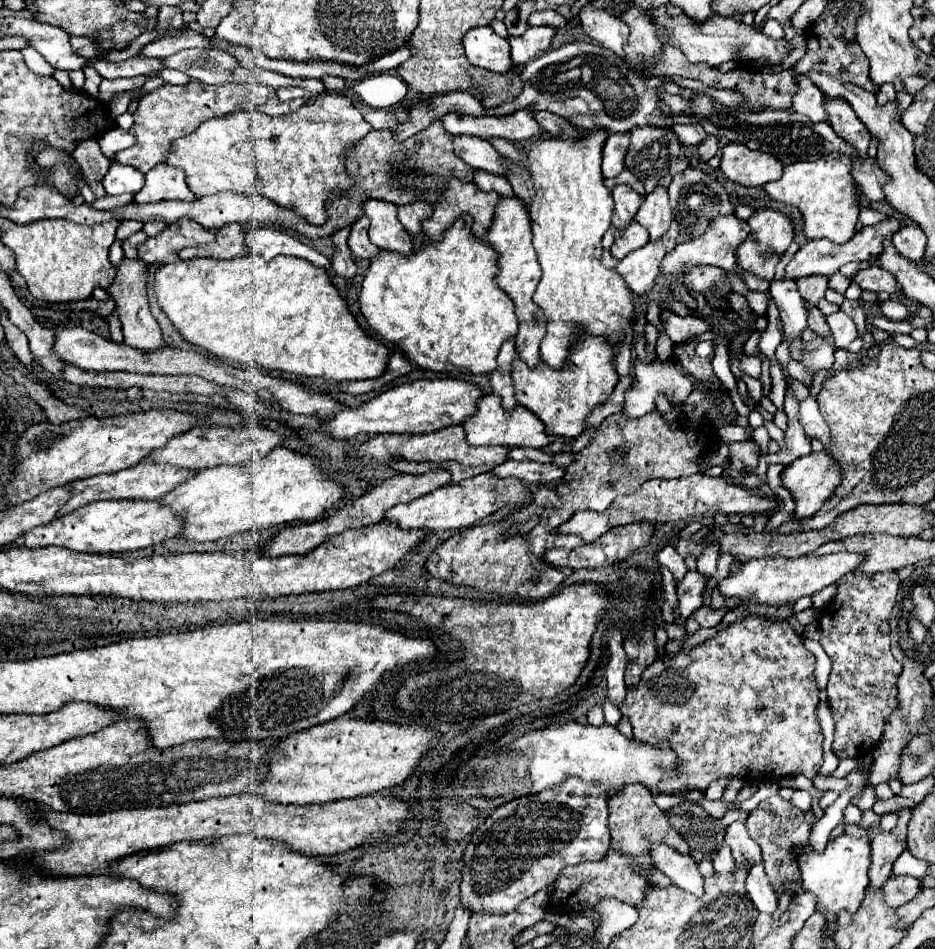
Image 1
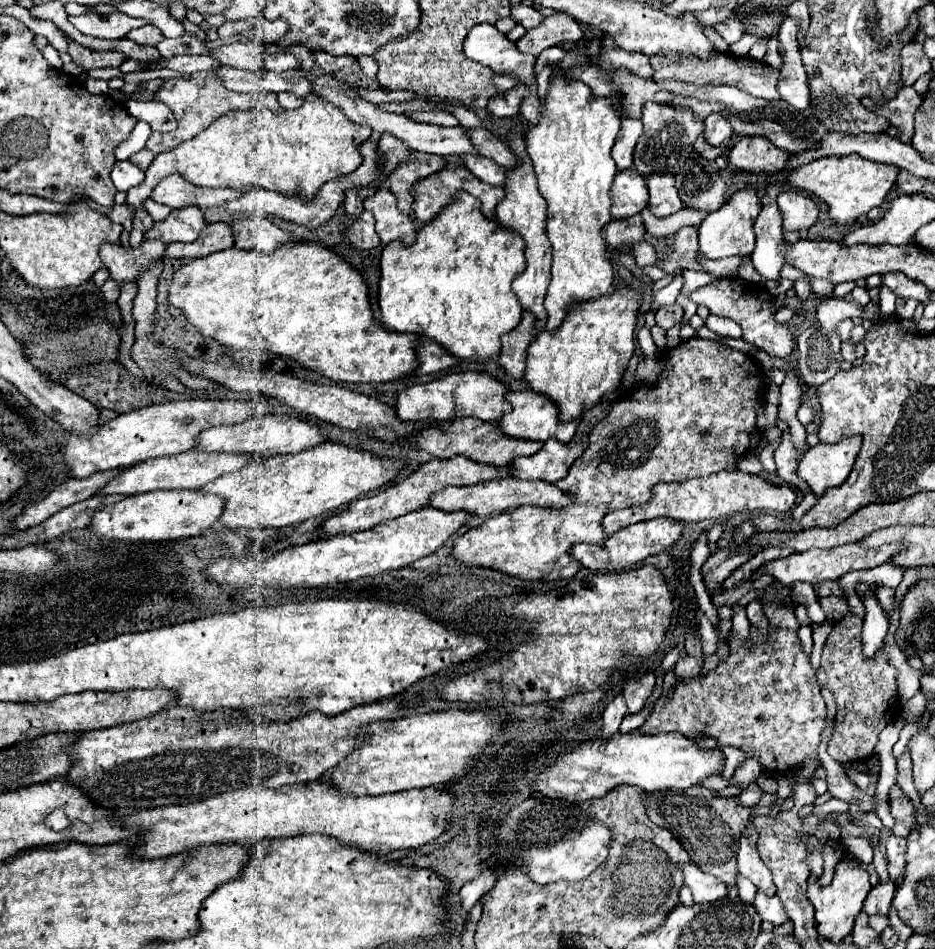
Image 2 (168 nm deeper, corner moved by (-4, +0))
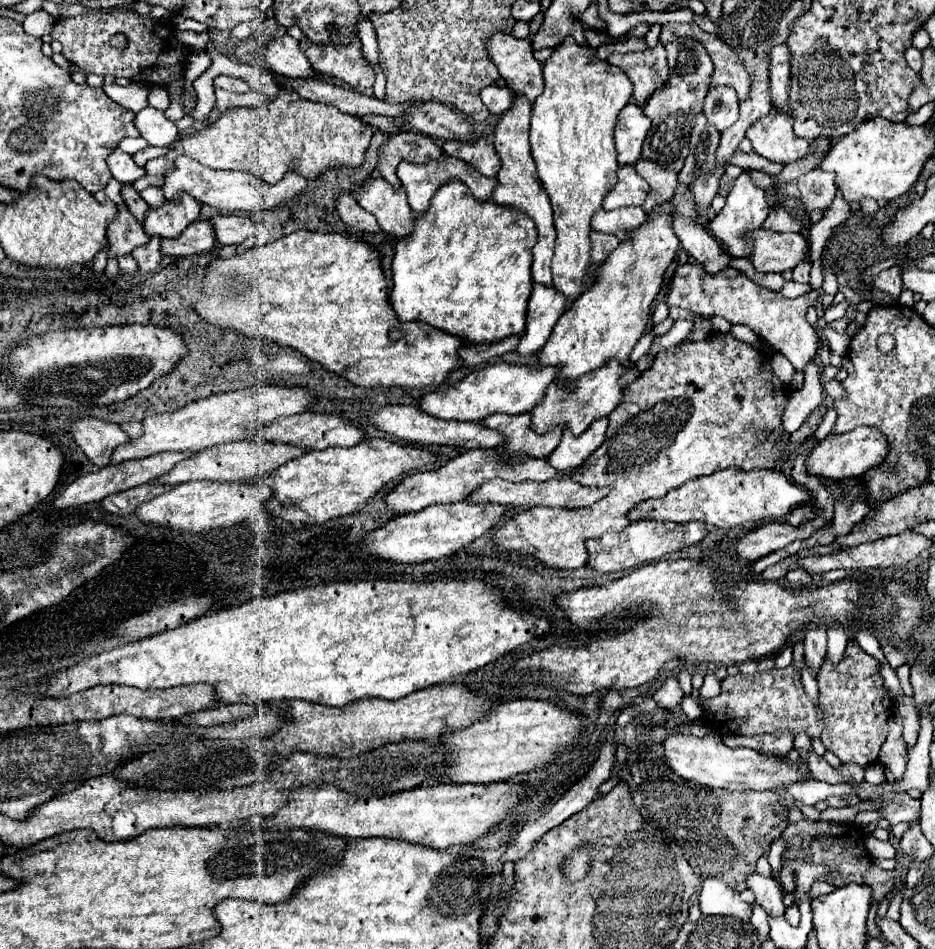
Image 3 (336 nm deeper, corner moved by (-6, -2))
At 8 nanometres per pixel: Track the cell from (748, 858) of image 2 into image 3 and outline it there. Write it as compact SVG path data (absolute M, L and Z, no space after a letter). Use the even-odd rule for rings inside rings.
M752 874L748 878L748 888L754 892L756 902L768 912L768 916L784 916L784 902L782 902L782 888L774 878L762 878Z

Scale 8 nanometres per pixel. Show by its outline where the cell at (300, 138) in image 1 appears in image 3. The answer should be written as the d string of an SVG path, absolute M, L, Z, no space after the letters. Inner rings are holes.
M280 90L266 106L258 108L228 108L218 116L216 124L212 122L204 130L176 140L172 152L150 160L146 174L166 176L178 154L186 154L214 170L252 172L268 184L276 184L286 174L290 162L296 162L302 176L310 180L328 166L360 166L364 162L364 152L372 138L370 124L364 124L358 116L342 114L330 104L304 98L290 102L288 94L288 90Z

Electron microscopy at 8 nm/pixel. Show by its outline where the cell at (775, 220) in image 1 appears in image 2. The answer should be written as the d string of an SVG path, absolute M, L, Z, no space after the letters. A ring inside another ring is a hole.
M796 190L780 192L776 204L782 212L782 224L786 232L808 230L818 218L818 206L806 194Z

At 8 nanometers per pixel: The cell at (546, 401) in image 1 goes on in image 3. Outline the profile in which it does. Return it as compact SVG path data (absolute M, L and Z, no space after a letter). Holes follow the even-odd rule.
M664 202L648 214L646 222L632 230L632 238L618 244L618 248L600 264L596 282L574 300L574 304L560 316L548 342L540 350L542 366L562 366L558 382L572 382L578 376L604 366L610 358L626 364L634 344L646 332L650 322L650 304L656 298L664 274L680 246L672 230L674 204Z

